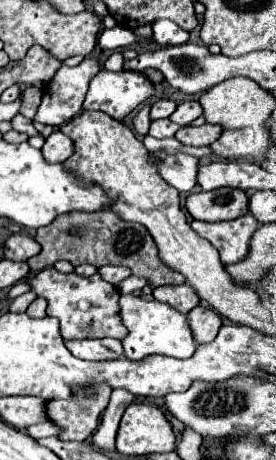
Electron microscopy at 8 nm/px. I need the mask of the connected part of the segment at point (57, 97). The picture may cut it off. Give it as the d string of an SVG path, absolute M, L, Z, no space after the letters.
M86 57L78 67L62 65L42 91L42 103L34 121L60 127L82 111L90 79L98 73L98 61Z

